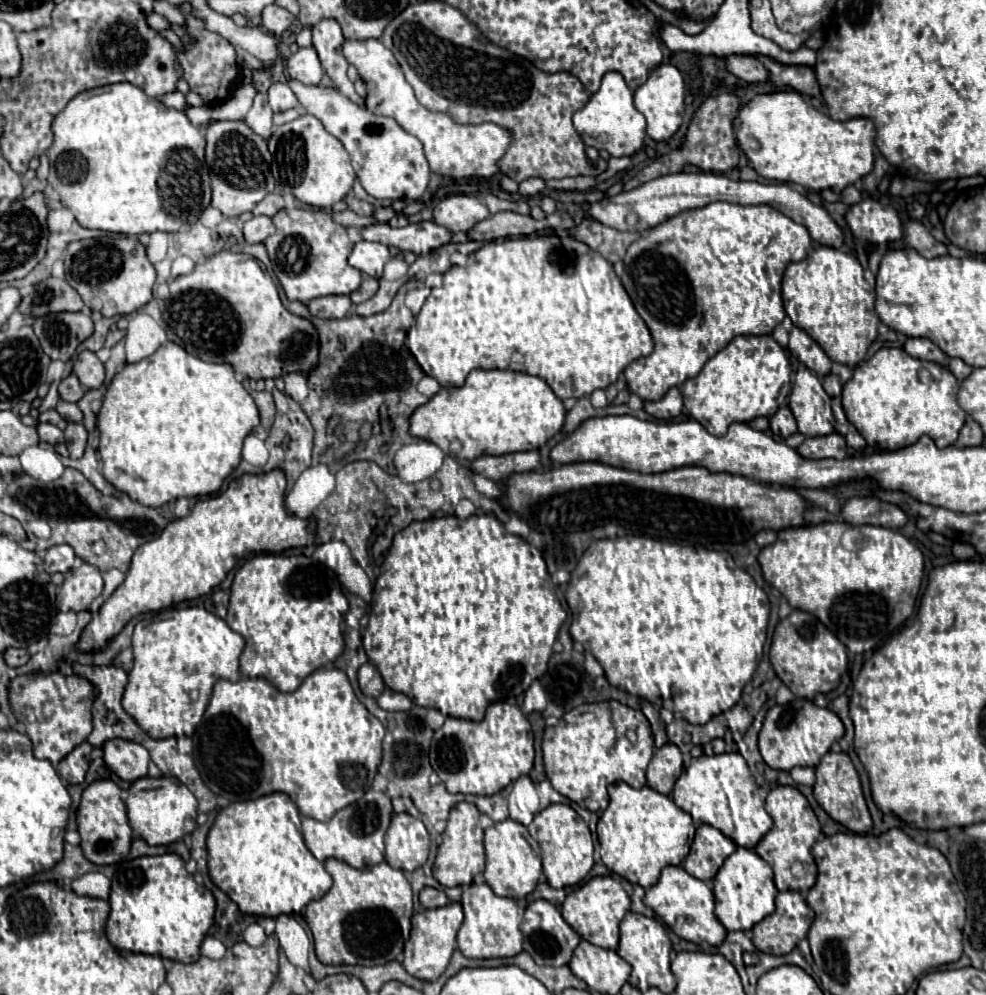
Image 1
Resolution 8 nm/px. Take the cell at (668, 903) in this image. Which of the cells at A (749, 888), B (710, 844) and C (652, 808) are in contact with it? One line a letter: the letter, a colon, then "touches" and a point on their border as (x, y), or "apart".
A: touches (714, 908)
B: touches (694, 876)
C: touches (661, 873)

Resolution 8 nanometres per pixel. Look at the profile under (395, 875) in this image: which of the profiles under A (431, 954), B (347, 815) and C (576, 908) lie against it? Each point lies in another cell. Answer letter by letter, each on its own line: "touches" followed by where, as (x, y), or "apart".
A: touches (409, 935)
B: touches (352, 866)
C: apart

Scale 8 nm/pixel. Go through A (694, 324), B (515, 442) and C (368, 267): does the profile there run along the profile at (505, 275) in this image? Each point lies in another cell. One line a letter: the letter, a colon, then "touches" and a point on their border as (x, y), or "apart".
A: touches (647, 328)
B: touches (511, 370)
C: apart

